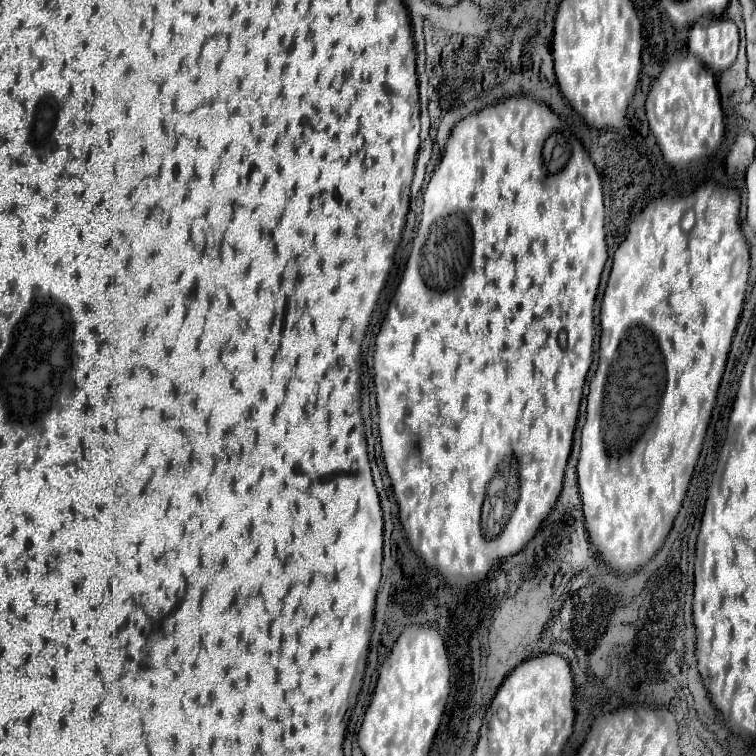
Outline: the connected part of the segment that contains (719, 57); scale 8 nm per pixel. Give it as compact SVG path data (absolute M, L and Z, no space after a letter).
M706 15L688 33L688 49L710 71L726 71L738 55L738 27L728 17Z

